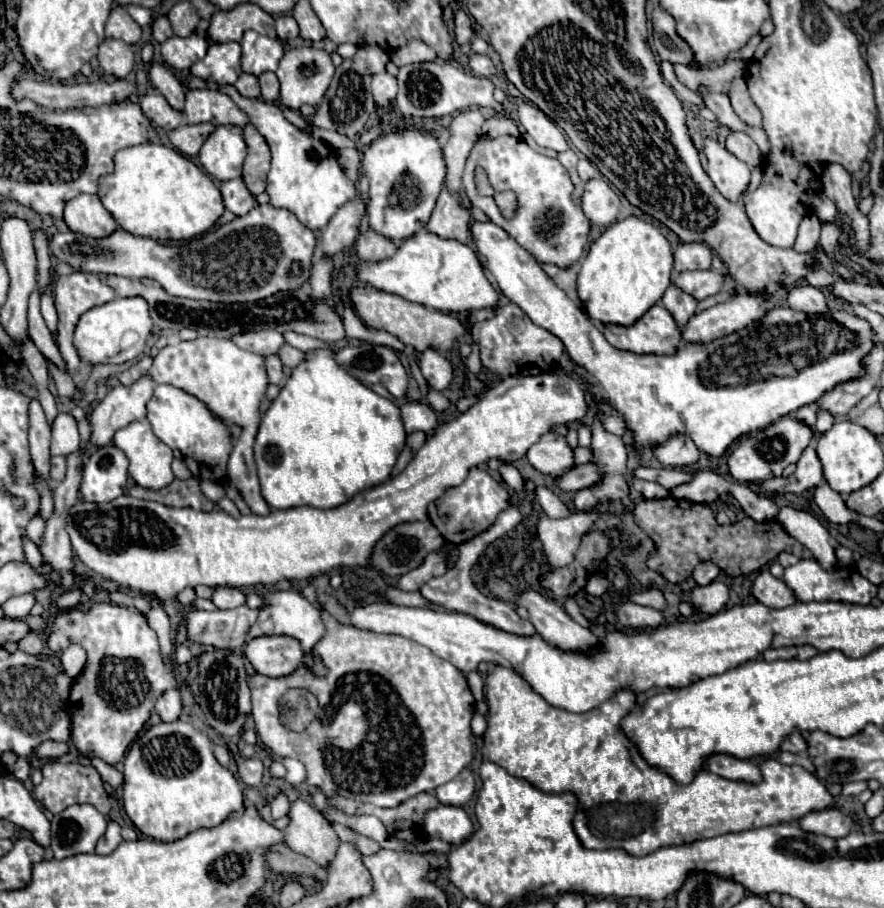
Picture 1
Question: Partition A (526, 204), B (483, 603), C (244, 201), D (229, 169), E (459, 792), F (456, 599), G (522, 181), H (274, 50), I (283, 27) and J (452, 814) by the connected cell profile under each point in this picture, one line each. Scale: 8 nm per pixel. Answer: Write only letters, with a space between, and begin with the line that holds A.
A G
B F
C
D
E
H
I
J

